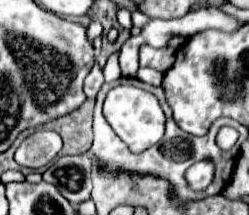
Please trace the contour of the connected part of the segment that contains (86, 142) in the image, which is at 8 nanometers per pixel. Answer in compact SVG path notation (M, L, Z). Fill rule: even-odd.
M86 99L82 107L78 107L74 113L60 117L56 121L50 121L50 129L56 131L64 139L64 153L76 155L86 153L92 145L92 109L94 99Z

